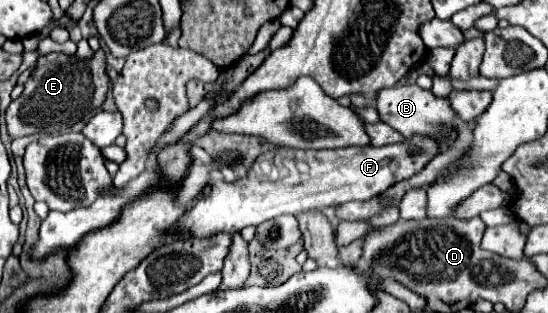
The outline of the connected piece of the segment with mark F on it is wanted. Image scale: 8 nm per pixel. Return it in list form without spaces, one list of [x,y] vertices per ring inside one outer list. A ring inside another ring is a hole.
[[[414,135],[404,143],[384,147],[368,145],[322,151],[292,151],[290,147],[278,147],[262,153],[244,179],[236,183],[214,179],[210,193],[180,219],[178,227],[188,231],[184,239],[208,237],[216,231],[234,233],[246,225],[260,225],[284,213],[296,215],[300,211],[336,207],[348,201],[368,201],[394,183],[422,171],[424,165],[438,155],[438,145],[440,143],[434,139]]]

